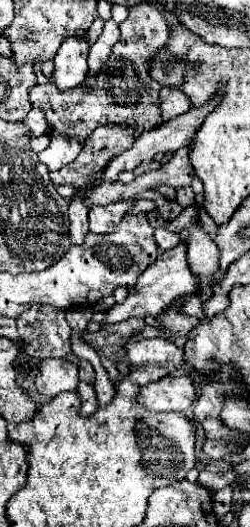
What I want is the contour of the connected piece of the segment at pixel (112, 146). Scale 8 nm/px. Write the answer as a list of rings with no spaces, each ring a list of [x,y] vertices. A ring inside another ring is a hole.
[[[120,123],[98,127],[84,141],[80,155],[72,163],[62,167],[58,173],[50,173],[51,181],[56,186],[72,185],[76,189],[83,187],[88,179],[92,178],[85,176],[85,167],[89,169],[94,167],[93,174],[96,174],[106,166],[114,155],[132,147],[134,141],[138,139],[138,135],[140,133],[136,131],[136,127],[126,127]],[[65,179],[80,179],[80,183],[66,183]]]

